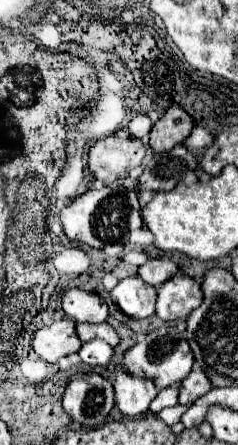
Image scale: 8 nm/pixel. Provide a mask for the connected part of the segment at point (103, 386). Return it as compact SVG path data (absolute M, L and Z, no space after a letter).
M99 374L73 376L63 394L63 410L83 428L101 426L113 406L113 386Z

